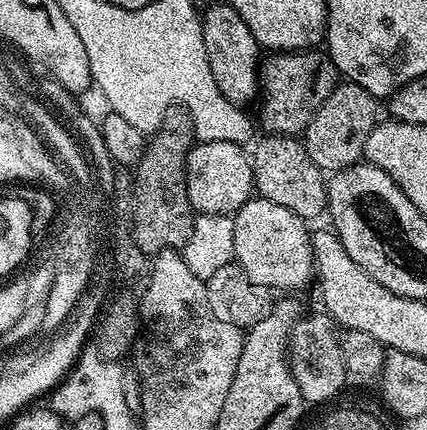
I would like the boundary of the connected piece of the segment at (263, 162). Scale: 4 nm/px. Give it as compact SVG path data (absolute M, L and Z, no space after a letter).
M268 133L263 137L265 139L257 145L256 152L252 151L250 155L254 187L259 198L274 201L274 205L290 209L290 213L305 221L323 216L328 205L326 175L314 161L310 161L303 142L290 135Z

